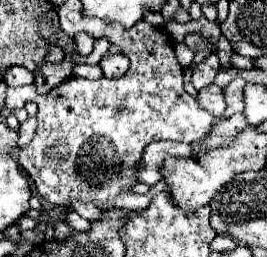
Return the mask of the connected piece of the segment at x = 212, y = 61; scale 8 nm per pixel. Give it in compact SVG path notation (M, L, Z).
M209 54L201 64L197 64L197 66L193 68L193 78L191 78L195 90L201 90L201 88L213 84L219 68L221 68L221 64L219 64L217 54Z

